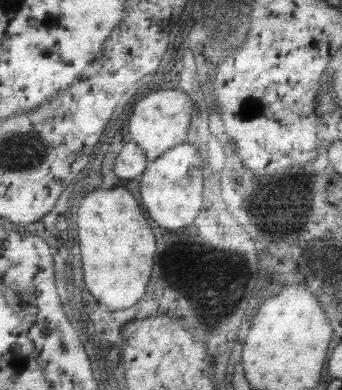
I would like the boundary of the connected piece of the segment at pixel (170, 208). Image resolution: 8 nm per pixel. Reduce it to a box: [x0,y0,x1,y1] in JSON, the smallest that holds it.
[137,142,205,230]

